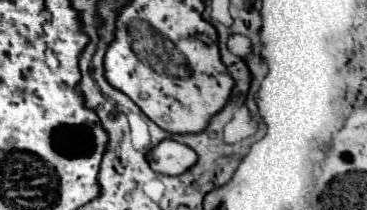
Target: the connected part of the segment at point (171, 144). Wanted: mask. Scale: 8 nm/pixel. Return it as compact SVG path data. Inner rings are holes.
M166 138L146 154L146 160L154 172L178 176L196 164L196 152L190 146Z

